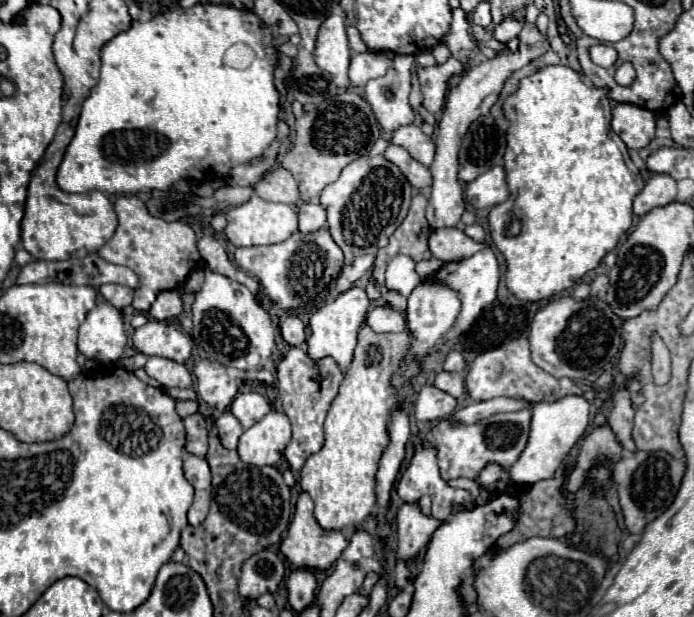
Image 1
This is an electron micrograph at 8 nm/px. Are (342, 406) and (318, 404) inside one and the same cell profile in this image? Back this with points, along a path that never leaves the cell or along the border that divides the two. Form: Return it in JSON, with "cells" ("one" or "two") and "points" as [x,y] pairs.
{"cells":"two","points":[[323,445],[324,422],[331,408],[331,403],[338,395],[341,383],[345,378],[345,372]]}

